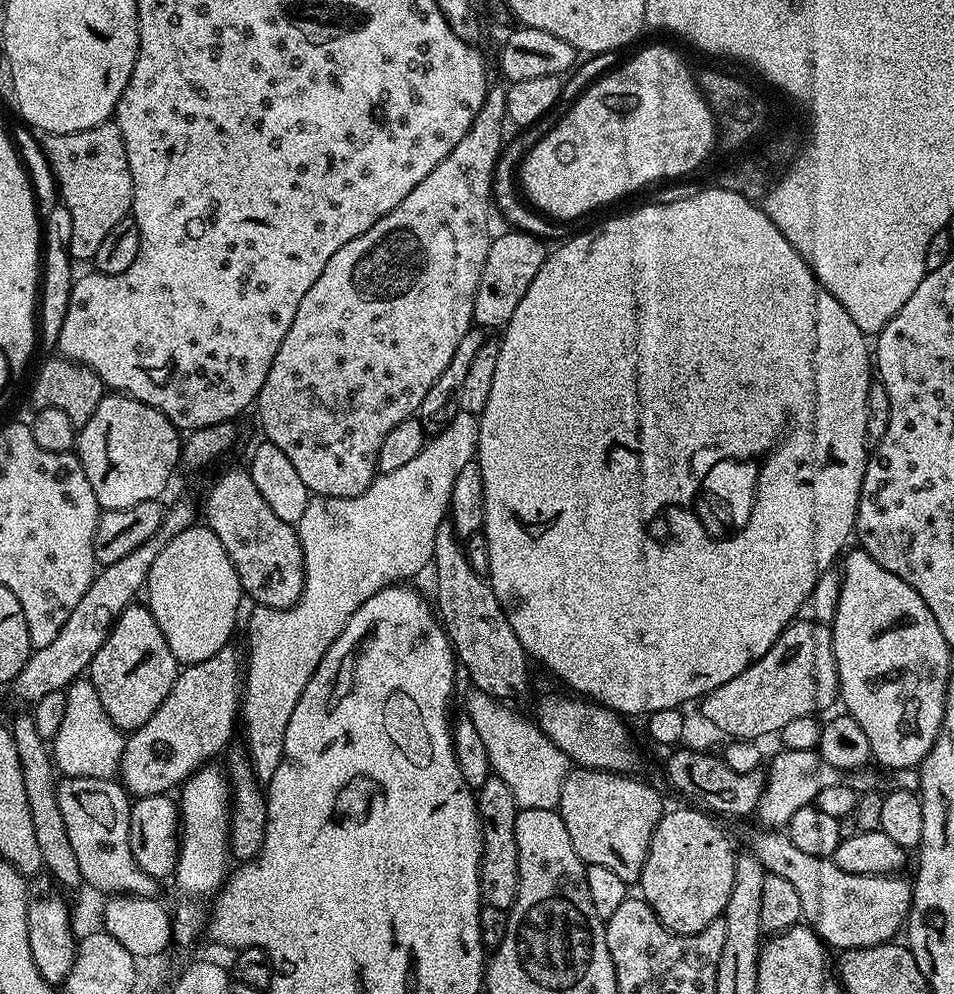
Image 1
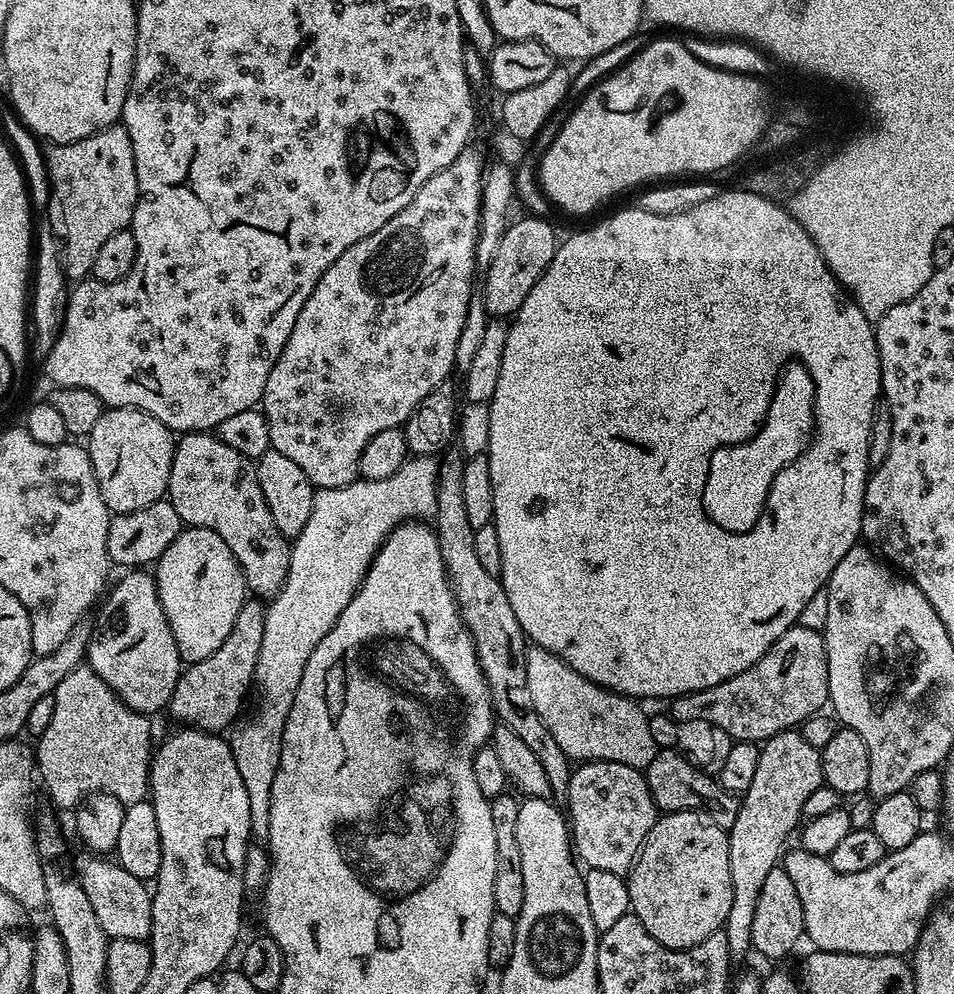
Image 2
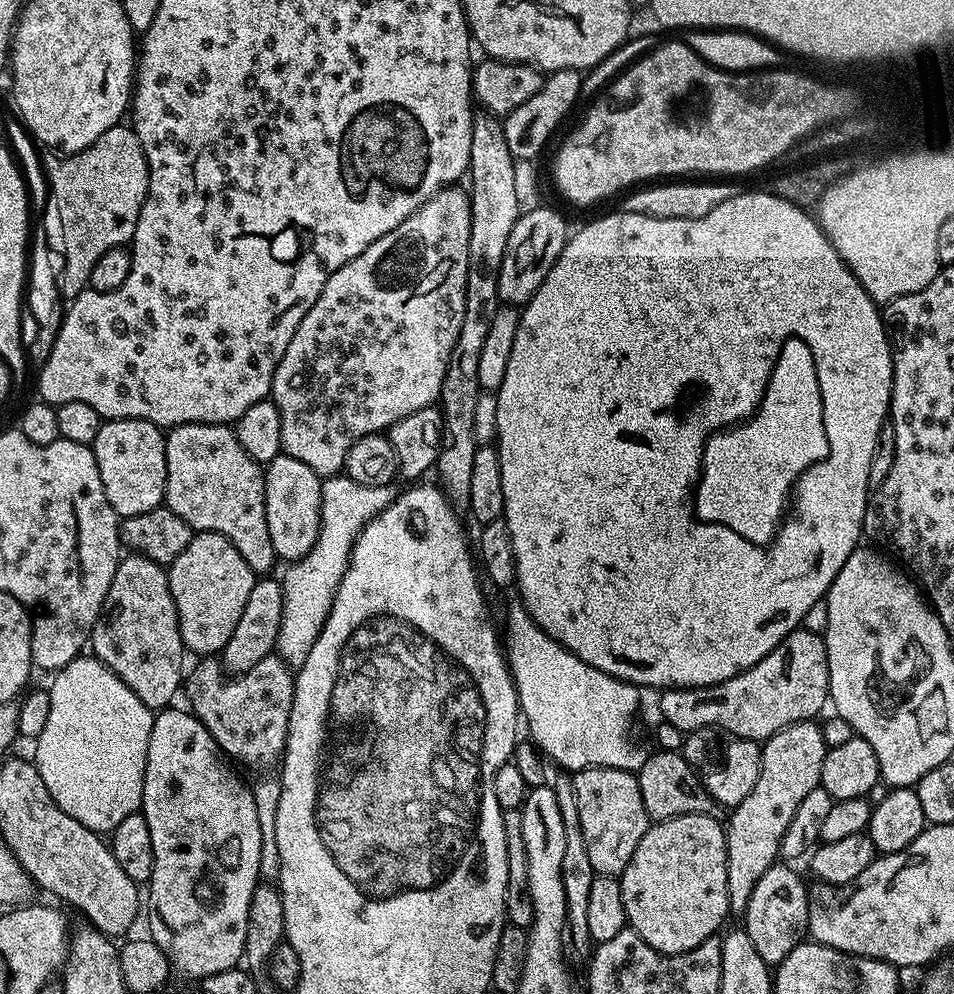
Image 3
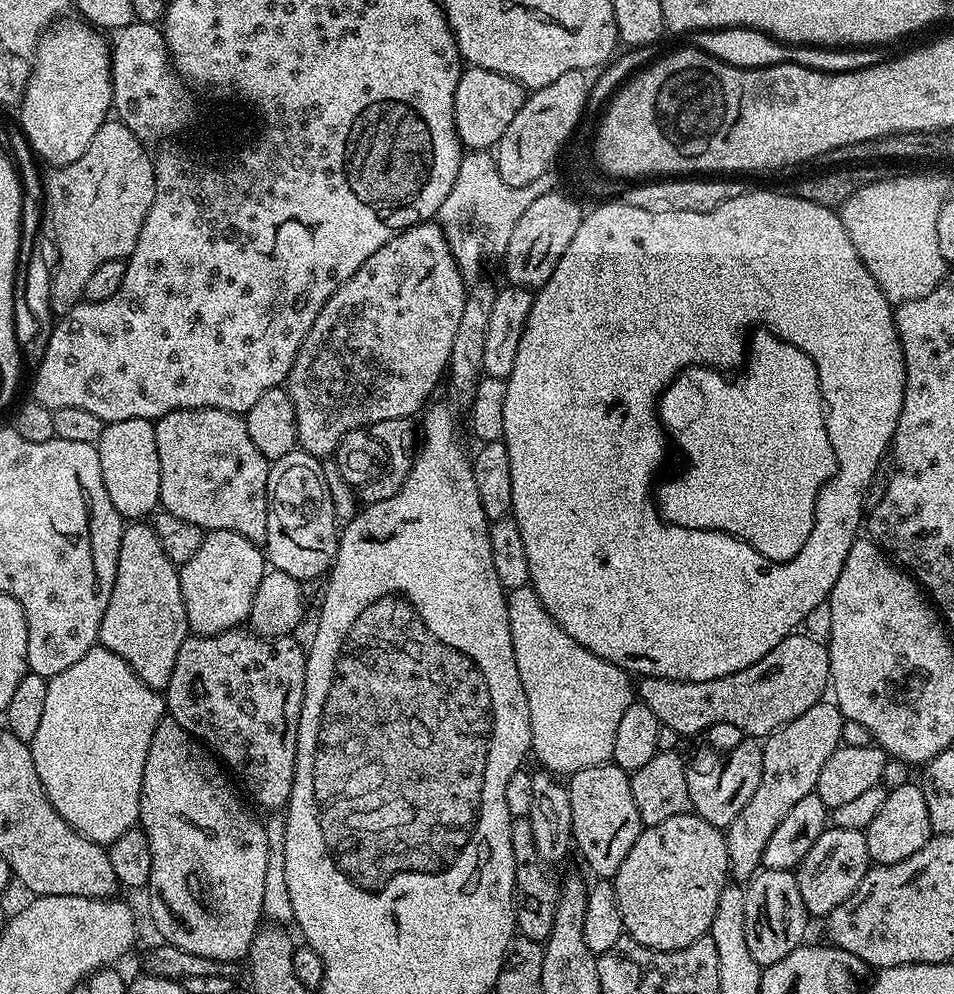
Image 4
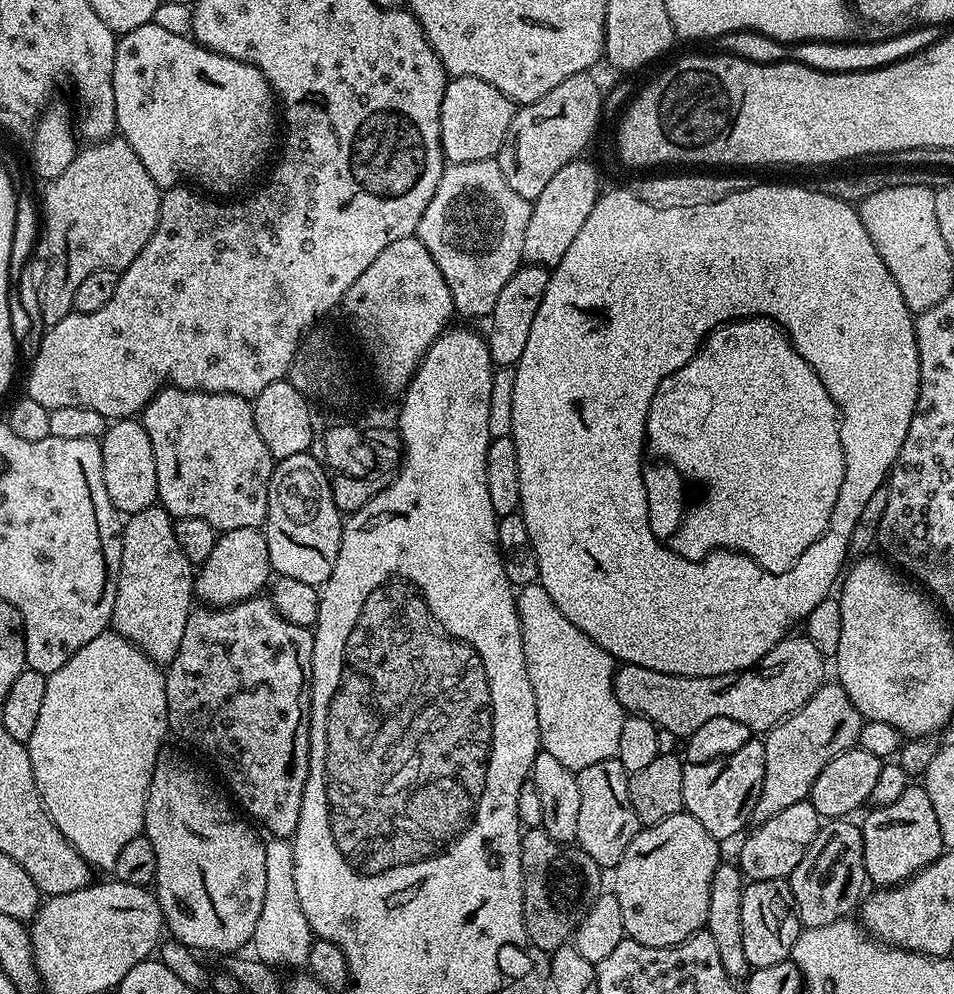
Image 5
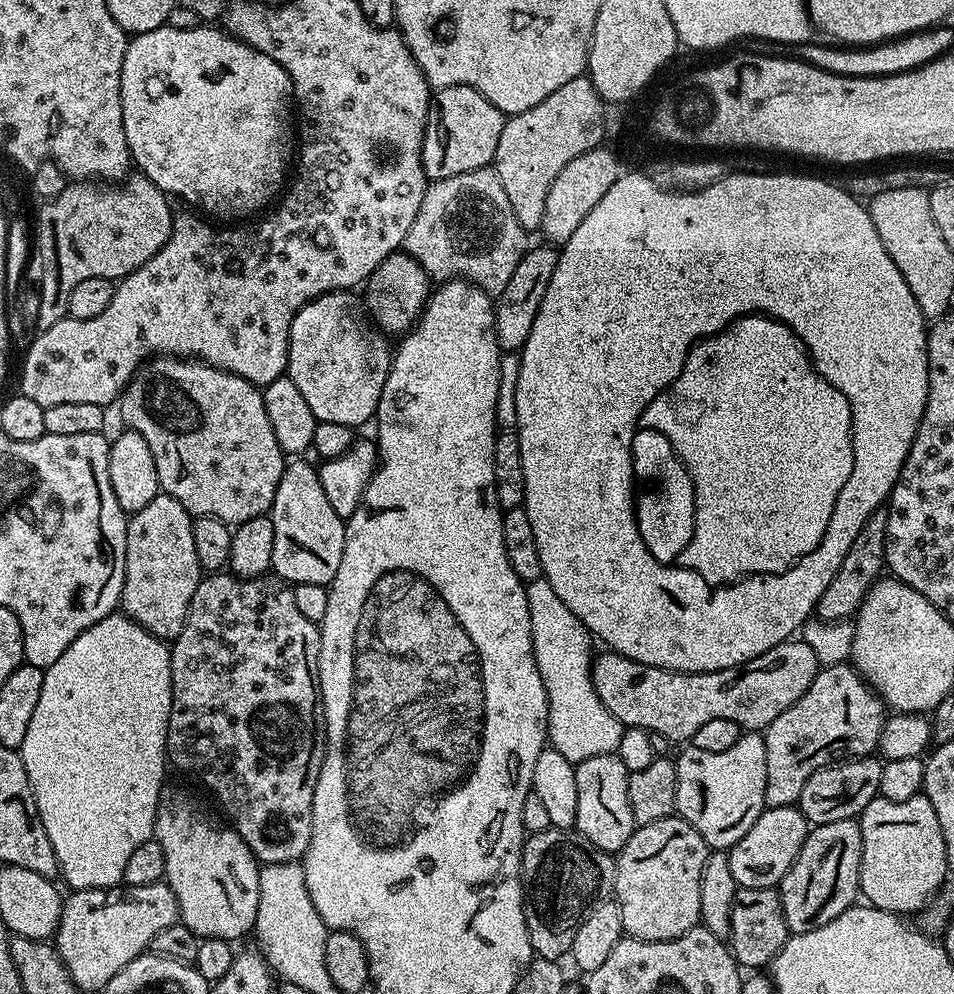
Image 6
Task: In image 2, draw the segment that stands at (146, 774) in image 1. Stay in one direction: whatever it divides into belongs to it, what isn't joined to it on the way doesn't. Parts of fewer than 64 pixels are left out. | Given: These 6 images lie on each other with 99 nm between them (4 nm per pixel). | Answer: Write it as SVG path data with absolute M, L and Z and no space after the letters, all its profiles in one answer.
M245 599L226 642L222 642L210 658L202 658L202 662L187 665L181 671L166 709L167 715L177 720L177 725L220 734L225 731L223 728L231 729L237 723L236 715L244 704L244 695L248 688L250 692L256 678L258 649L262 646L262 633L266 626L264 609L265 605L259 599Z

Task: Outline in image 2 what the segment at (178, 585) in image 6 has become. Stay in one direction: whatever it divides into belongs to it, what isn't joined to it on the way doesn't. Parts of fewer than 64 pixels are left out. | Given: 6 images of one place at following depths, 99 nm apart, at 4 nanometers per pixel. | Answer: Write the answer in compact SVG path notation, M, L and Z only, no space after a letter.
M128 570L123 575L107 589L95 613L96 625L93 623L90 628L86 664L130 710L163 713L182 671L178 646L158 598L155 575L148 570Z

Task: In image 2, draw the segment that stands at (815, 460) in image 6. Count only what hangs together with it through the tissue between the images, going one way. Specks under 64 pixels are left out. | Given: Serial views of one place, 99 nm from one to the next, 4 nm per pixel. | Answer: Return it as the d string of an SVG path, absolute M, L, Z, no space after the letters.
M792 362L776 381L776 389L758 431L746 442L717 448L704 478L704 514L727 532L749 532L760 521L774 478L808 447L816 423L816 387L803 364Z

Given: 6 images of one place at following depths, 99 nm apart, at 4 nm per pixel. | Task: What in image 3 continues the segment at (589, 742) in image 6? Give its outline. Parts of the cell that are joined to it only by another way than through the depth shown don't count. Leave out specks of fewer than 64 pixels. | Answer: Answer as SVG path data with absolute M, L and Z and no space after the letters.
M514 600L506 612L506 626L502 628L504 650L509 671L516 686L520 709L535 747L552 758L568 772L586 768L614 768L638 772L645 764L648 752L628 739L632 720L640 704L639 687L627 680L616 679L589 663L582 662L572 651L566 650L556 639L542 630L521 601Z

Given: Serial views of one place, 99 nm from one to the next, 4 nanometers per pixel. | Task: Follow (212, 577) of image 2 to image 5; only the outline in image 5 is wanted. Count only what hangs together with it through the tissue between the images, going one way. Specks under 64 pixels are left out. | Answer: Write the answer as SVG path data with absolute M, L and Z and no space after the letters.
M243 528L220 532L216 537L214 550L210 550L210 558L206 558L206 562L199 565L195 573L194 592L199 599L200 596L204 599L201 601L205 605L226 608L229 604L261 595L272 575L270 550L261 529Z

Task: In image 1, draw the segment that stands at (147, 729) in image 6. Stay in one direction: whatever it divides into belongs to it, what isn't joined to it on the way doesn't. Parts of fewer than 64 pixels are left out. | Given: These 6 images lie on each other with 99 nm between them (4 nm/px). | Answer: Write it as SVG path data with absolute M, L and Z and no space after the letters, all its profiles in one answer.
M81 678L72 681L64 697L66 714L62 717L62 726L58 726L58 734L50 741L52 762L57 773L65 777L113 779L120 770L125 733L110 722L110 714L106 714L91 680Z

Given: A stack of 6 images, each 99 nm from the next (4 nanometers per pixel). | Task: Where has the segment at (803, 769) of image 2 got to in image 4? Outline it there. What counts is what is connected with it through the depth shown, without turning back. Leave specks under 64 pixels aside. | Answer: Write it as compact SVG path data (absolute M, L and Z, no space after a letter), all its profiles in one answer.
M823 700L806 710L806 714L802 714L798 718L794 718L789 724L777 728L771 736L765 739L762 746L763 774L759 780L758 789L754 792L754 798L750 798L750 801L742 808L742 814L738 814L736 821L729 824L726 829L728 859L733 877L751 877L761 867L766 843L770 842L770 838L774 835L774 829L778 827L779 822L782 822L782 819L786 818L787 814L790 814L791 808L799 799L815 791L818 774L822 774L822 766L825 765L830 754L834 754L834 750L841 747L840 735L844 721L845 719L841 716L840 709L836 707L835 703Z

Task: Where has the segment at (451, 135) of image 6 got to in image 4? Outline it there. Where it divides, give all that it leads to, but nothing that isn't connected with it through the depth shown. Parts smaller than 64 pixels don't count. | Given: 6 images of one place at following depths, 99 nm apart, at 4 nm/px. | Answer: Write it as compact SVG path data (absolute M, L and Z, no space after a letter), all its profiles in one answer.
M465 67L458 78L458 90L454 90L454 122L461 145L468 150L495 149L525 99L526 90L514 78L494 74L494 70Z

